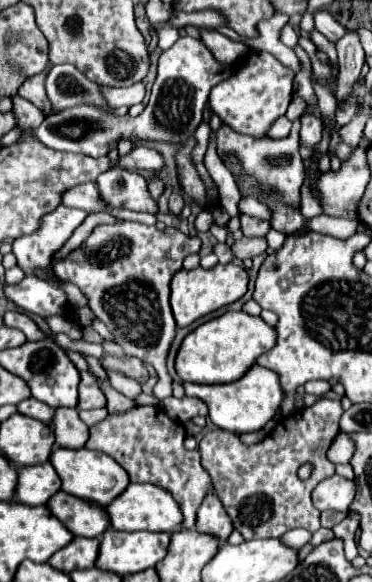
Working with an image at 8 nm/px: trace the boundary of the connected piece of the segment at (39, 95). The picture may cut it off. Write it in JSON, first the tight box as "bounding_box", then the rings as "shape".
{"bounding_box":[18,62,57,116],"shape":[[[49,62],[44,72],[28,78],[18,90],[18,95],[32,102],[42,111],[44,116],[57,113],[57,111],[53,109],[45,90],[45,78],[50,68],[52,68],[52,64]]]}

